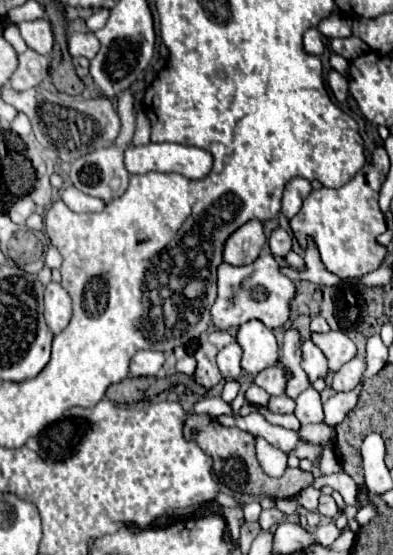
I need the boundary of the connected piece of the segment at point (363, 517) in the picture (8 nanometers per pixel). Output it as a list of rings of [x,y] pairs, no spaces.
[[[372,494],[372,499],[370,503],[365,507],[360,507],[357,512],[356,519],[358,523],[367,524],[374,518],[377,513],[377,508],[373,502],[374,494]]]

